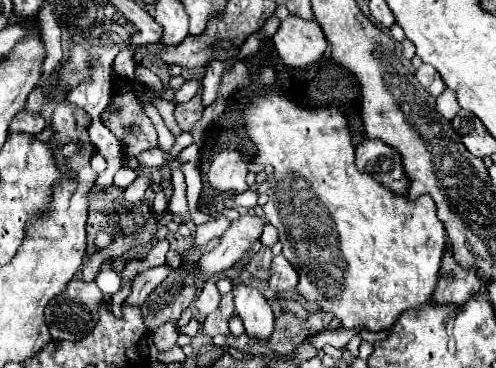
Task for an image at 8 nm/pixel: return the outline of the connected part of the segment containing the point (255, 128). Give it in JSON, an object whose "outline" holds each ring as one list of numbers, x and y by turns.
{"outline":[[260,89,260,93,262,95,246,109,246,129,248,129,250,139,258,147,256,161,260,165,272,165,274,167,274,177,272,177,270,189,268,189,268,203,262,209,264,209,266,219,280,231,280,243,284,245,282,255,298,271,298,293,300,293,300,297,304,301,308,301,310,305,314,305,322,313,330,311,334,315,334,319,340,321,340,329,362,327,362,329,372,331,372,333,388,331,404,311,408,311,408,309,418,311,420,305,430,303,432,297,434,297,434,291,436,291,438,271,440,271,442,257,444,257,448,241,446,241,444,225,436,215,436,205,434,205,432,197,422,195,416,201,408,201,408,197,396,197,390,189,382,187,378,181,374,181,366,173,360,173,356,169,356,165,354,165,354,147,352,147,348,123,346,123,344,115,338,109,300,109,290,99,282,97,280,91,272,91,272,93,264,95,266,91]]}

